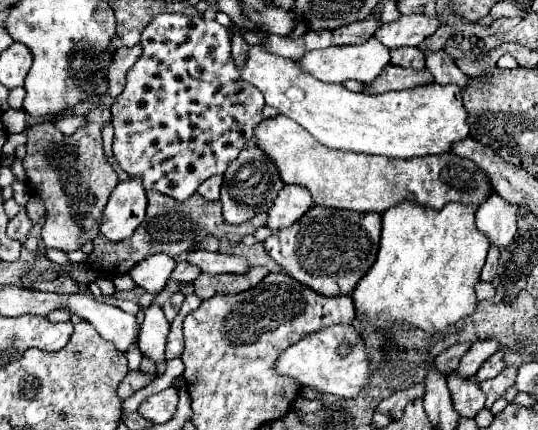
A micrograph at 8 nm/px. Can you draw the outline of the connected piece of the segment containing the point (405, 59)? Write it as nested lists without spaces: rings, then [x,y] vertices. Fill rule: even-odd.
[[[400,48],[400,50],[390,50],[390,64],[394,66],[404,66],[404,68],[414,68],[414,70],[424,70],[424,56],[416,48]]]

